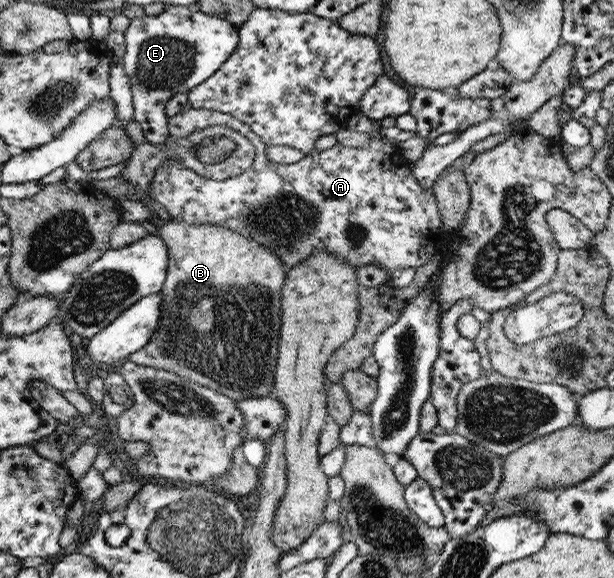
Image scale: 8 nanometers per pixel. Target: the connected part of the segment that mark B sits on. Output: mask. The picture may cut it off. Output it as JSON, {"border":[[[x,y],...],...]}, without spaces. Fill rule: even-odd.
{"border":[[[166,220],[160,223],[158,235],[164,240],[169,248],[168,277],[165,279],[164,287],[159,291],[164,296],[162,301],[161,323],[157,332],[153,333],[152,339],[146,347],[139,349],[129,357],[130,361],[137,362],[138,365],[152,367],[154,369],[164,369],[178,374],[180,377],[193,381],[198,385],[204,385],[208,389],[217,390],[228,397],[233,397],[238,402],[252,397],[268,396],[274,389],[276,383],[277,357],[280,355],[280,329],[282,313],[282,288],[285,285],[286,271],[283,263],[277,258],[276,253],[271,249],[260,246],[252,239],[244,238],[224,226],[214,226],[208,224],[186,224],[186,222],[170,222]]]}

